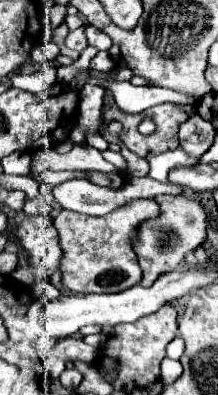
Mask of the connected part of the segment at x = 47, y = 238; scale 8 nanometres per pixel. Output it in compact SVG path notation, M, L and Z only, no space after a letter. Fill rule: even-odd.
M26 217L16 229L16 237L28 253L30 265L32 261L42 263L44 267L56 267L56 263L60 263L62 249L50 217Z

